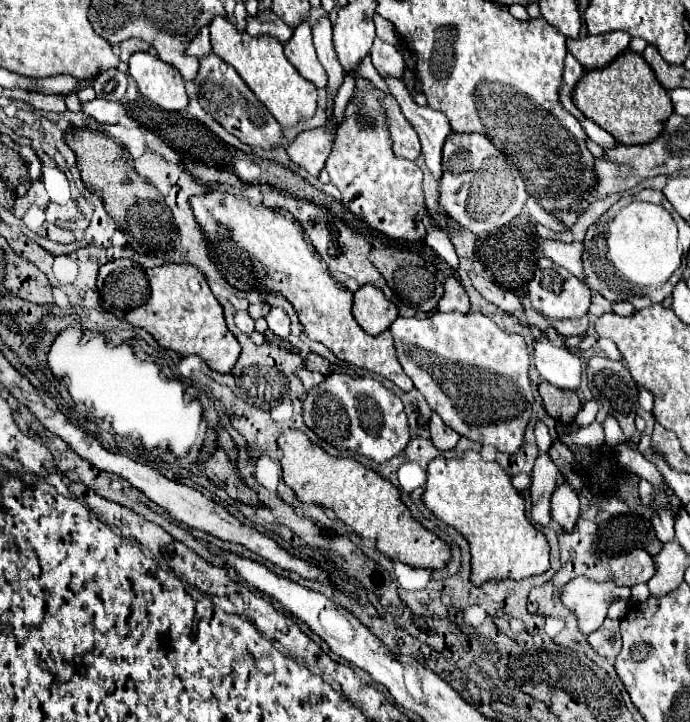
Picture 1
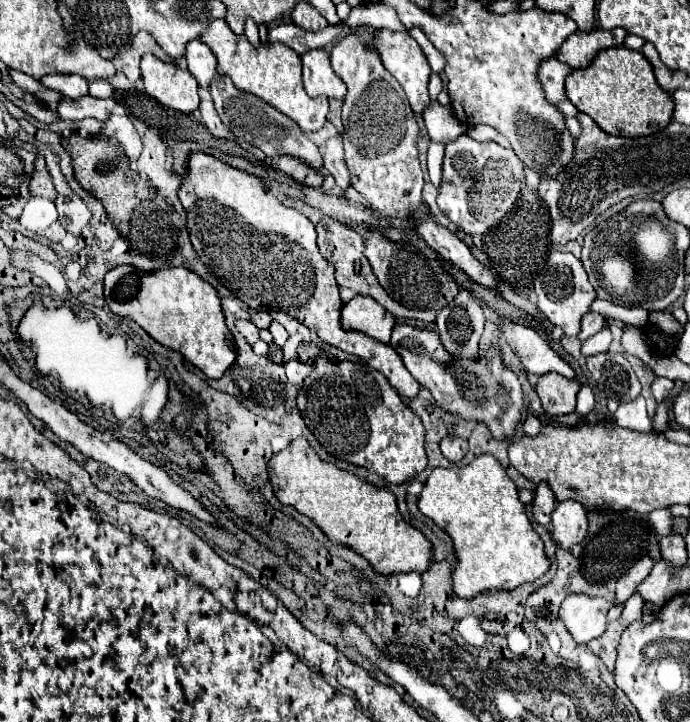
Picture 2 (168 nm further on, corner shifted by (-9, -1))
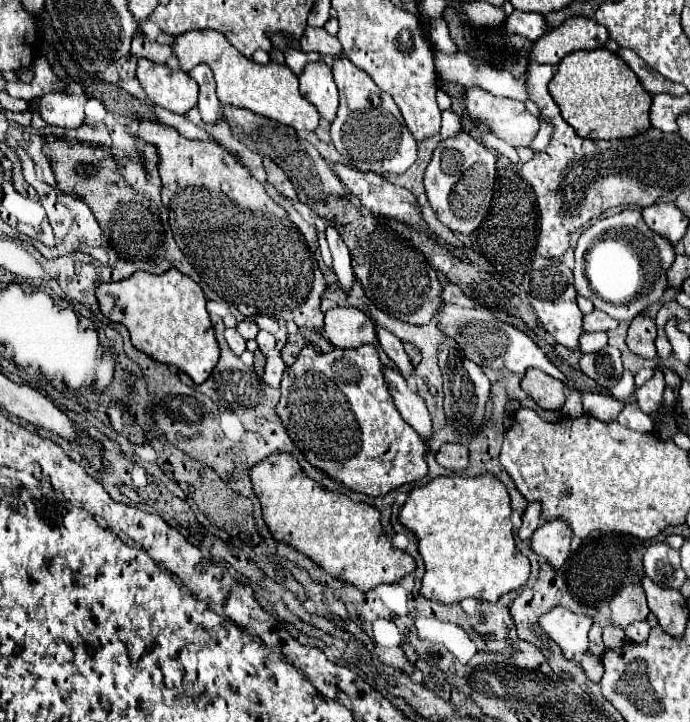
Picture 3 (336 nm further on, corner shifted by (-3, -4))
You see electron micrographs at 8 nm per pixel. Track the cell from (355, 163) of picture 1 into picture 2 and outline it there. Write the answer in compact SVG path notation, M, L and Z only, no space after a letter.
M360 25L348 35L344 35L342 39L338 39L330 53L332 69L348 87L348 93L344 97L344 107L342 107L344 155L350 171L350 185L368 201L370 209L378 211L382 217L388 217L388 219L406 219L408 211L418 209L422 201L424 179L422 179L422 169L420 169L418 149L416 149L418 125L404 89L384 69L384 65L380 65L380 57L376 57L376 49L368 49L368 45L364 45L364 41L368 41L368 37L374 31L376 29L370 25Z

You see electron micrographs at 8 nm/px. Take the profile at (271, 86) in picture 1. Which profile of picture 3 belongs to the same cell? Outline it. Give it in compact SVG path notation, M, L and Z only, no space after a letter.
M192 30L176 36L172 44L174 56L180 62L180 70L190 72L198 64L208 64L214 80L216 80L216 92L222 104L246 108L254 114L260 114L264 118L276 120L280 124L286 124L294 128L296 132L312 132L318 126L318 112L308 104L306 98L298 92L298 78L288 66L280 66L276 62L270 62L266 66L256 64L254 60L246 60L234 46L226 42L226 38L220 32L214 30Z

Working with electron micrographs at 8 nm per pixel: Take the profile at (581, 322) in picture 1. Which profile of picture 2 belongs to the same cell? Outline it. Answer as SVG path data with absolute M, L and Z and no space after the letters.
M588 311L588 315L582 319L582 331L580 331L578 339L580 339L580 341L586 341L588 337L596 335L596 333L602 331L602 329L604 329L604 317L598 315L598 313Z

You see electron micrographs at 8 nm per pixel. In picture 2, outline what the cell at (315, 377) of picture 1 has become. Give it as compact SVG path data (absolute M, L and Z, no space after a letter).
M298 359L286 361L286 363L284 363L284 369L286 369L288 379L290 379L296 387L300 387L300 385L302 385L302 381L304 381L304 377L308 377L308 373L312 373L312 367L310 367L310 365L300 363Z

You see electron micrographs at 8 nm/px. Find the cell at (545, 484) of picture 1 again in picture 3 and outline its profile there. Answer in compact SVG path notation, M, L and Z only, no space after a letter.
M534 502L534 504L528 504L524 516L522 516L522 526L518 530L518 536L522 540L530 540L530 536L534 534L534 530L540 526L542 522L542 516L540 516L540 504Z

